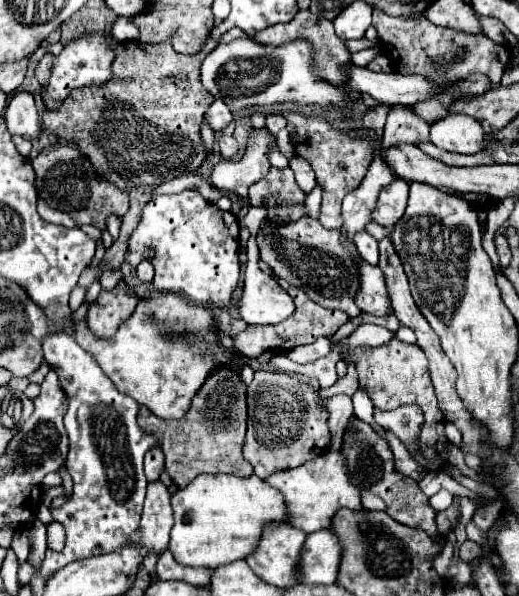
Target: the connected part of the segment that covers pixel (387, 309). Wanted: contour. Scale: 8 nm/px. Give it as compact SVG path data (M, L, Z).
M357 256L357 268L361 268L361 288L357 290L355 296L355 304L373 316L385 316L391 314L391 302L389 302L389 294L385 288L385 276L377 266L365 264L365 260L361 260Z

